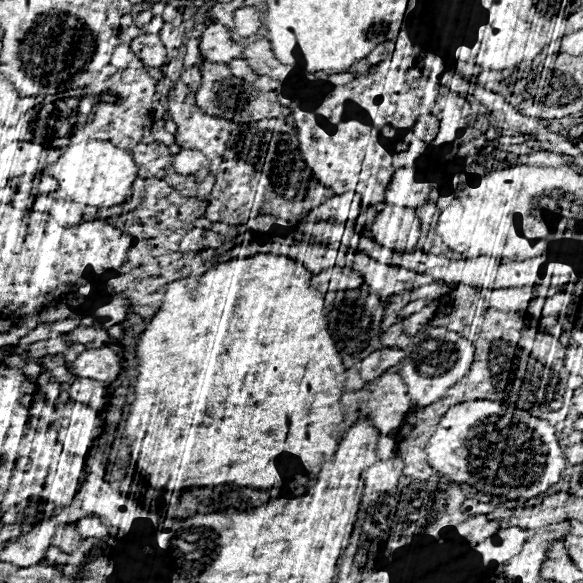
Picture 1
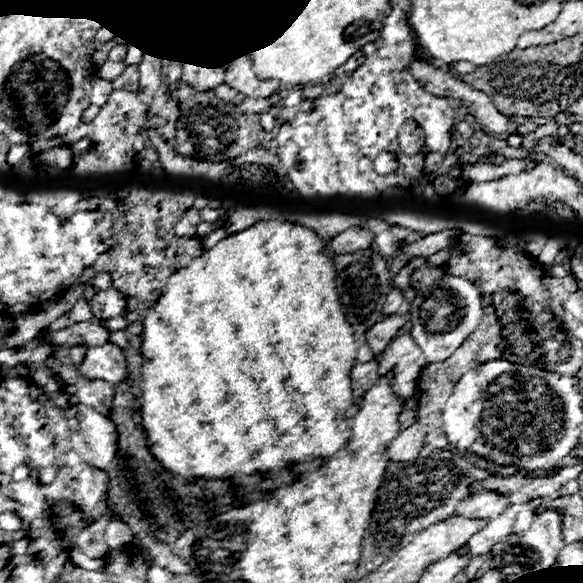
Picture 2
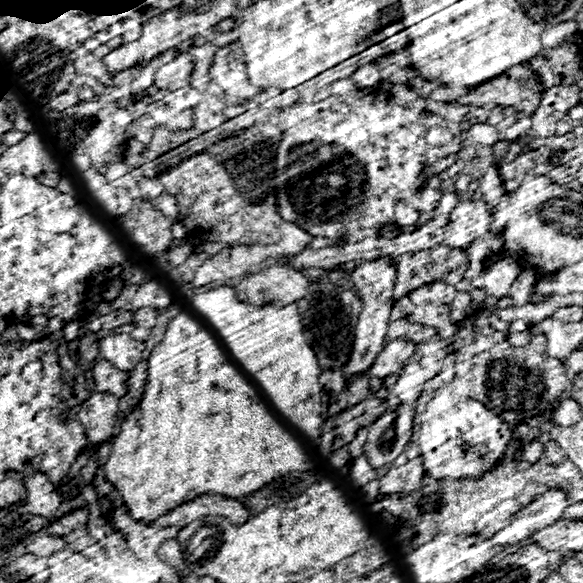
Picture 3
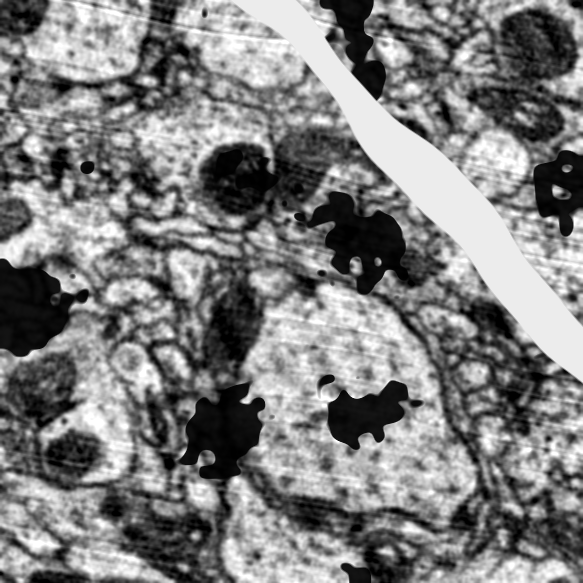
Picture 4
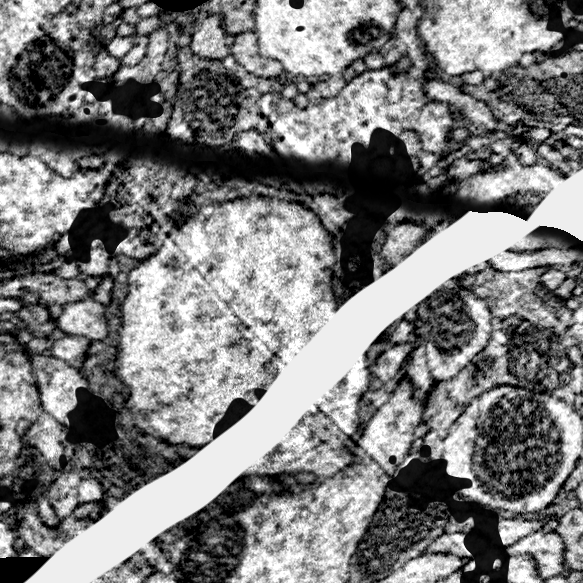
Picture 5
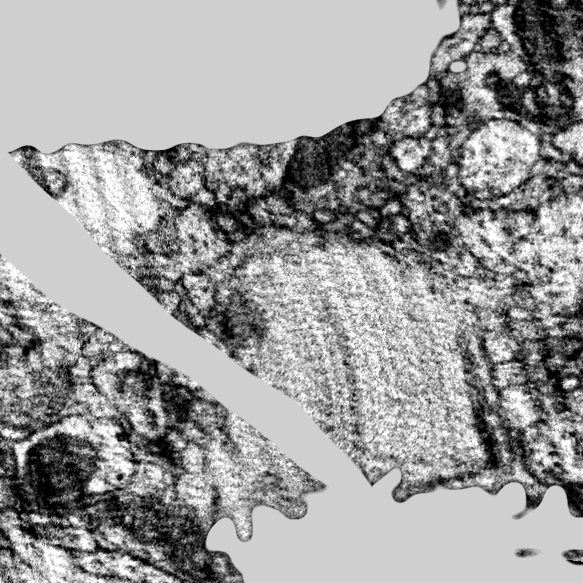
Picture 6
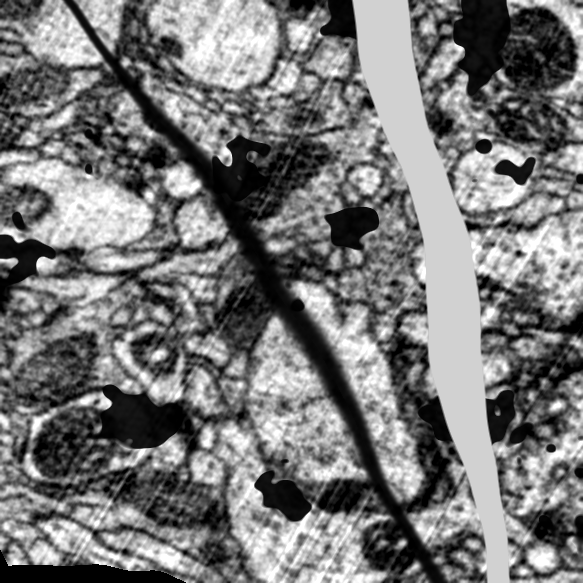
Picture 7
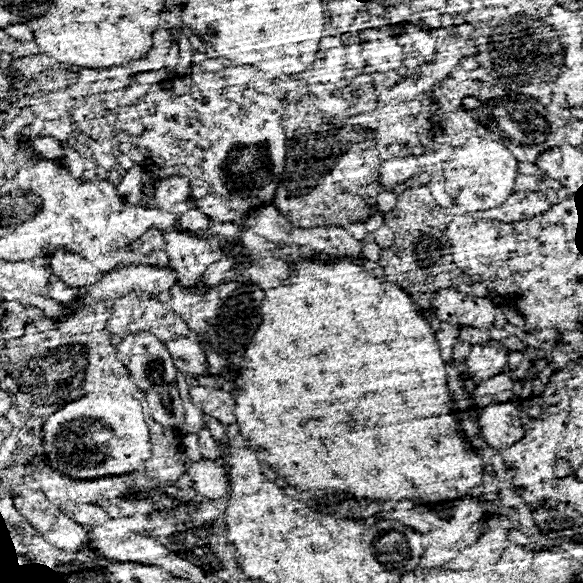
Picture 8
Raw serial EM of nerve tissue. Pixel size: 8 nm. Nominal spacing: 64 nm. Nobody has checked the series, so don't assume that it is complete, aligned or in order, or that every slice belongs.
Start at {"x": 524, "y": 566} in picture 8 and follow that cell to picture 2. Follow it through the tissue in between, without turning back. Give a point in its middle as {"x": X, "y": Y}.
{"x": 93, "y": 542}

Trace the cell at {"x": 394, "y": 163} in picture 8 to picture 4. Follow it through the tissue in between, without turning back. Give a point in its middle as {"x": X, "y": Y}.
{"x": 382, "y": 193}

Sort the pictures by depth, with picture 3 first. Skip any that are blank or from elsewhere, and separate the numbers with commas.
3, 4, 8, 6, 7, 1, 2, 5

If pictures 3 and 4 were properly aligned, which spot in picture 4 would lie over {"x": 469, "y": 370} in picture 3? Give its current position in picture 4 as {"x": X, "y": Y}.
{"x": 88, "y": 369}

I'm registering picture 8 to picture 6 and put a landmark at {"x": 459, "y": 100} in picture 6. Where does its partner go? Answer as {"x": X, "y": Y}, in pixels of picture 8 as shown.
{"x": 440, "y": 120}

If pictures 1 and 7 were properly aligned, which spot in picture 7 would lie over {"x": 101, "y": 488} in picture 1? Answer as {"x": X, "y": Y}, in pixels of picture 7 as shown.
{"x": 451, "y": 502}

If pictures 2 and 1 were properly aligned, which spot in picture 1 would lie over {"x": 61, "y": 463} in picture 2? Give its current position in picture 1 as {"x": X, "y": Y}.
{"x": 45, "y": 453}

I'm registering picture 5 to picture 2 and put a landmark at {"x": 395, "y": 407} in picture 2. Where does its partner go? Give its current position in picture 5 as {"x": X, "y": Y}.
{"x": 398, "y": 434}

